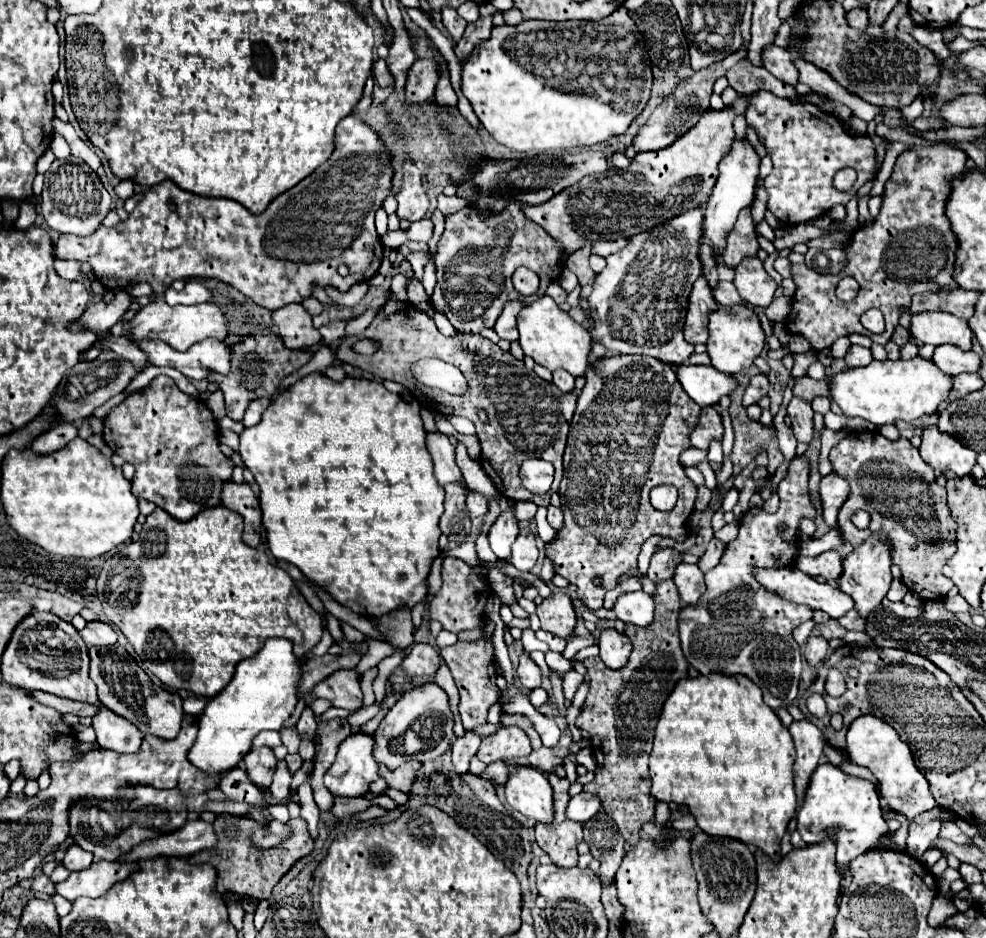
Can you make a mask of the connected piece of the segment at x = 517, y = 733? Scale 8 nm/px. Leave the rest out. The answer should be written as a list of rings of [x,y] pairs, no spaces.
[[[499,728],[495,734],[485,738],[479,746],[477,758],[485,764],[497,762],[497,760],[513,760],[519,756],[531,754],[531,742],[521,732],[521,728]]]

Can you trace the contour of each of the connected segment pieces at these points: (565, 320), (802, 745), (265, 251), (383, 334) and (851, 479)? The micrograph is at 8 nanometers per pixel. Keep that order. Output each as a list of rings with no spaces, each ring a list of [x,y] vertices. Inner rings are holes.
[[[543,296],[535,300],[533,304],[525,306],[517,316],[517,328],[519,328],[519,342],[525,352],[525,356],[531,356],[535,364],[541,364],[549,368],[551,372],[563,368],[573,378],[585,376],[585,372],[593,366],[589,354],[591,354],[591,334],[585,326],[577,324],[567,312],[563,312],[553,298]]]
[[[807,720],[793,722],[789,726],[789,732],[791,732],[795,748],[797,748],[797,760],[795,760],[795,768],[793,768],[793,772],[795,772],[795,792],[797,792],[797,798],[803,800],[805,790],[807,790],[809,780],[811,780],[811,774],[817,768],[819,756],[823,752],[825,740],[823,740],[821,730]]]
[[[349,114],[337,126],[333,156],[295,188],[277,196],[259,216],[251,214],[235,200],[201,198],[177,188],[171,180],[165,180],[145,190],[143,198],[125,222],[119,222],[113,228],[99,226],[91,236],[61,234],[55,246],[55,258],[89,262],[97,280],[109,290],[127,288],[129,284],[137,282],[149,282],[155,292],[163,292],[165,286],[173,284],[175,280],[207,276],[231,284],[267,310],[279,310],[291,302],[301,304],[311,296],[315,284],[321,288],[333,286],[339,292],[347,292],[353,284],[367,282],[377,274],[383,260],[383,246],[375,232],[375,212],[391,194],[391,180],[393,168],[389,148],[381,142],[373,128]],[[169,200],[175,204],[175,210],[169,210]],[[339,262],[347,264],[347,276],[337,274]]]
[[[389,300],[371,322],[371,326],[361,334],[361,338],[379,340],[379,354],[363,356],[353,352],[355,342],[343,342],[337,358],[341,362],[355,364],[379,378],[403,384],[413,394],[413,398],[431,412],[469,418],[475,424],[481,442],[481,466],[493,480],[499,494],[509,500],[533,500],[537,504],[543,502],[539,496],[525,490],[519,480],[519,466],[527,458],[541,458],[555,466],[555,480],[549,494],[557,492],[563,476],[563,450],[577,402],[575,392],[571,392],[569,396],[557,392],[557,386],[553,386],[553,382],[541,380],[533,370],[525,368],[523,360],[515,360],[509,352],[503,352],[497,344],[485,340],[479,334],[459,334],[453,338],[445,338],[443,334],[439,334],[435,322],[427,314],[415,310],[415,306],[405,302]],[[421,358],[439,358],[457,366],[467,378],[467,392],[461,396],[453,396],[419,384],[411,374],[411,364]],[[479,408],[487,410],[489,424],[483,424],[479,420]]]
[[[853,432],[853,434],[847,434],[831,450],[831,464],[833,464],[835,472],[845,476],[845,480],[851,484],[851,496],[839,510],[839,530],[841,530],[843,538],[849,540],[853,546],[859,546],[865,540],[865,536],[869,536],[869,530],[871,532],[885,530],[889,534],[889,540],[893,546],[893,562],[899,566],[905,586],[909,590],[917,592],[923,600],[943,598],[953,588],[953,582],[949,582],[941,574],[941,568],[947,564],[947,560],[957,550],[957,546],[955,546],[957,522],[949,514],[945,488],[941,488],[935,482],[935,472],[921,460],[919,450],[915,446],[911,446],[911,442],[905,438],[887,440],[879,432]],[[859,508],[863,508],[871,514],[871,524],[867,530],[859,530],[851,522],[851,516]]]

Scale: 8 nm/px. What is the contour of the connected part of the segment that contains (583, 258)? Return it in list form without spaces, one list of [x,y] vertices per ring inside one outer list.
[[[586,240],[585,246],[573,254],[573,258],[567,260],[567,268],[577,276],[579,280],[579,286],[587,286],[593,282],[593,276],[595,272],[591,270],[589,259],[591,256],[591,240]]]

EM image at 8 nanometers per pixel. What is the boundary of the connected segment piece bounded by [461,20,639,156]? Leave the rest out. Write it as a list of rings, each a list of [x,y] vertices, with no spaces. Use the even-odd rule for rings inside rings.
[[[529,20],[519,26],[501,24],[493,28],[493,34],[487,42],[481,42],[473,56],[463,64],[463,94],[475,108],[477,118],[485,126],[485,130],[503,146],[525,152],[533,150],[546,154],[562,154],[569,148],[577,146],[593,146],[605,142],[613,136],[625,134],[629,124],[635,120],[639,112],[621,112],[621,108],[613,108],[613,104],[603,102],[601,98],[587,96],[585,92],[563,92],[561,76],[557,72],[555,50],[549,50],[549,22]]]

